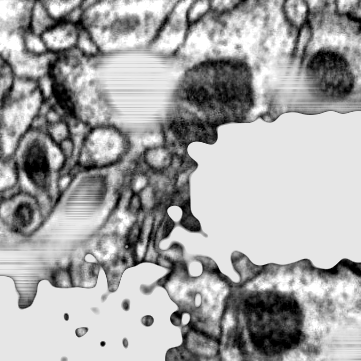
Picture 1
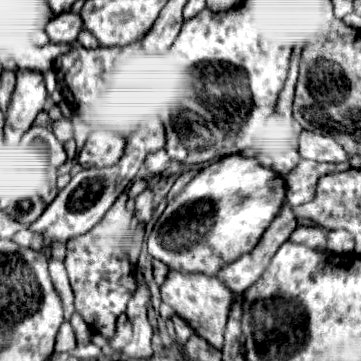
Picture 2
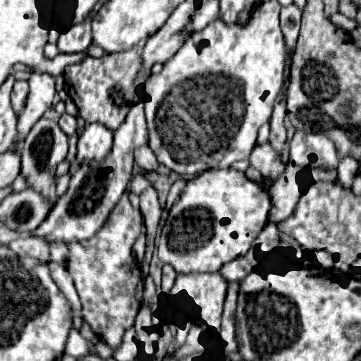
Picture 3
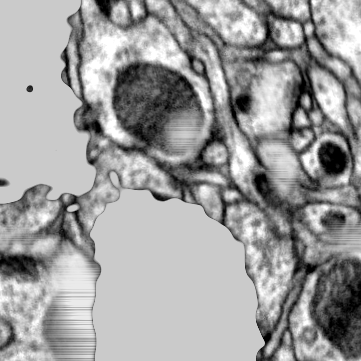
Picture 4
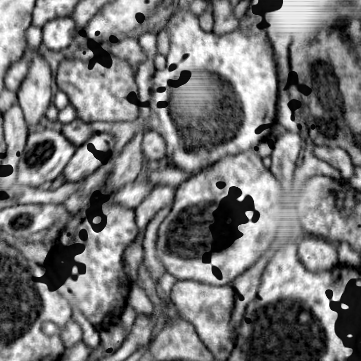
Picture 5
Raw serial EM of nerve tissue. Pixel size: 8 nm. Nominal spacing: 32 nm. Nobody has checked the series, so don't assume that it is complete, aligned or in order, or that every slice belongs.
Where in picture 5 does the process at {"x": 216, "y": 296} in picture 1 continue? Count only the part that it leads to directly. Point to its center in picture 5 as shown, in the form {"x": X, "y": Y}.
{"x": 207, "y": 308}

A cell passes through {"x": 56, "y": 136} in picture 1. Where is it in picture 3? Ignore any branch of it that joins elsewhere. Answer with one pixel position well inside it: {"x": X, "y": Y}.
{"x": 69, "y": 124}

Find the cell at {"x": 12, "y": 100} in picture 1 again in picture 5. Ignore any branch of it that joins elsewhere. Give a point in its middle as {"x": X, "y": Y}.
{"x": 35, "y": 98}

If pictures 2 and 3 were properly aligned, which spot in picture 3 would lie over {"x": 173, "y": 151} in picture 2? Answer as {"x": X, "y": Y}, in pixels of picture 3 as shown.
{"x": 159, "y": 152}

